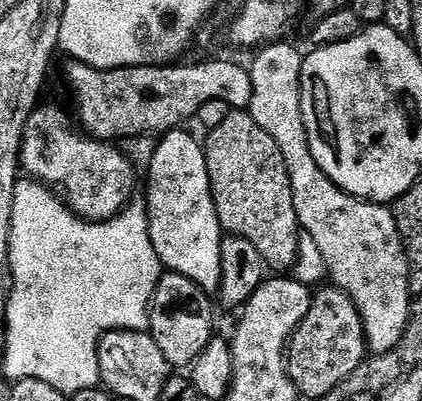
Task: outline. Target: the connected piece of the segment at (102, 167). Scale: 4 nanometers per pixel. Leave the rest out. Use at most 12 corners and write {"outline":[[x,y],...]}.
{"outline":[[54,103],[34,110],[21,170],[75,215],[112,219],[138,171]]}

